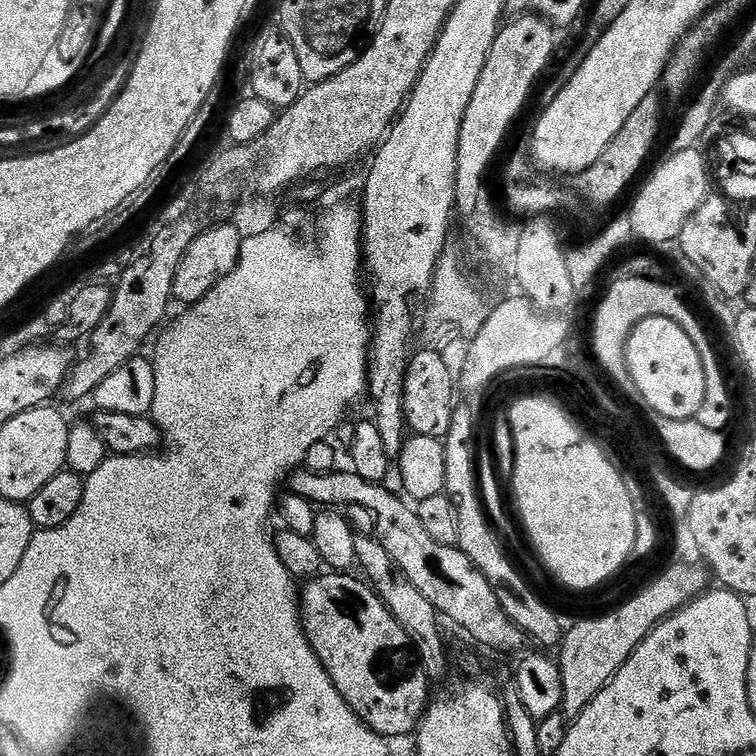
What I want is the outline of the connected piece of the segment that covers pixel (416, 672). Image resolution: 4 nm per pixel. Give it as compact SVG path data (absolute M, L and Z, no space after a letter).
M321 574L303 585L300 597L300 619L304 622L304 633L322 666L330 674L338 694L346 700L346 706L358 714L358 718L370 730L380 736L411 737L420 727L424 709L430 703L428 687L430 681L419 656L412 648L406 630L398 626L394 614L378 598L375 590L363 579L352 574Z

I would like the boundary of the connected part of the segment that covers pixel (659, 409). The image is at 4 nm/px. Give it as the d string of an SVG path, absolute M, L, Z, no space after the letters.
M655 316L646 318L634 326L626 346L626 362L628 373L638 386L642 401L649 409L674 420L695 420L704 412L704 399L706 398L706 370L702 370L702 358L698 358L698 350L686 330L678 326L678 322L670 322L670 318Z

